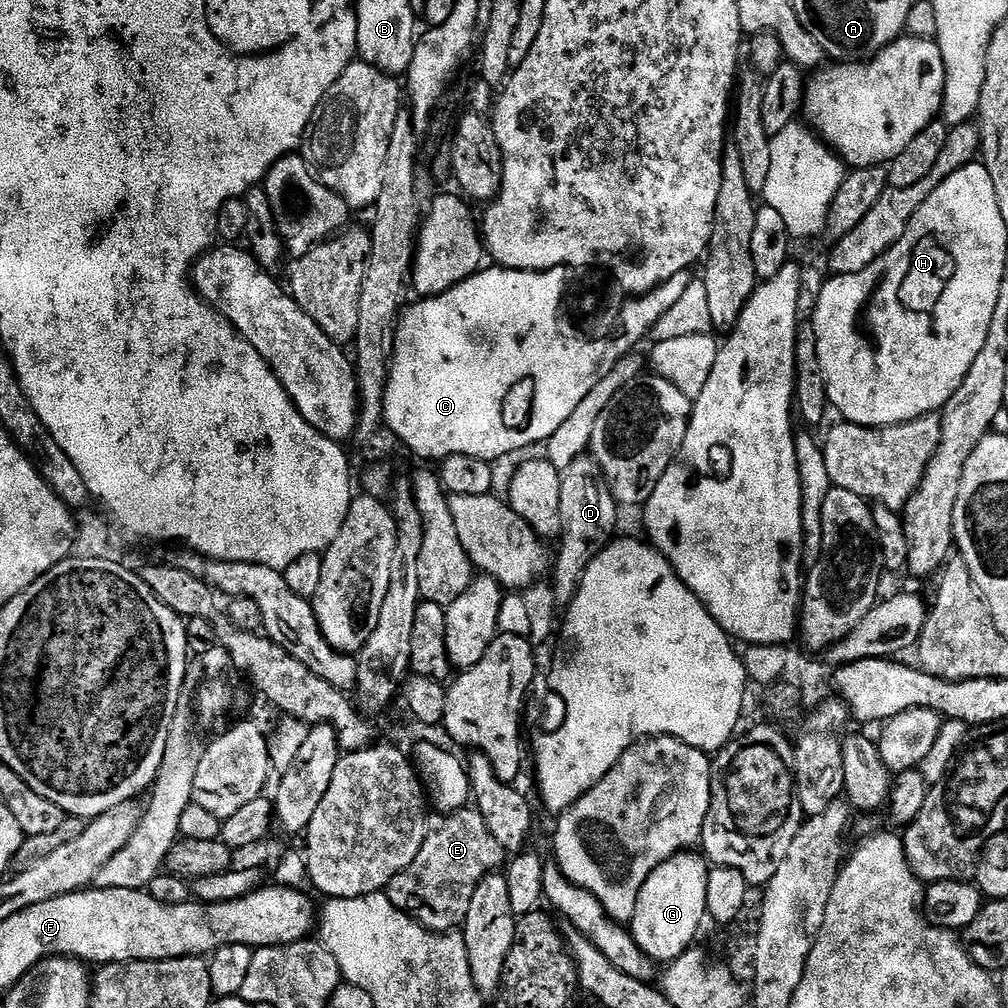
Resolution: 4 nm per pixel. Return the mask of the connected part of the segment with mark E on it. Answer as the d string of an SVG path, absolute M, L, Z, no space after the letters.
M465 806L441 815L439 819L437 824L435 821L429 827L418 850L418 858L414 858L406 870L394 874L386 895L395 908L418 921L423 928L450 932L464 925L470 911L470 898L474 898L478 882L505 867L506 853L498 846L494 834L490 834L486 822L482 822L482 814L478 814L475 807Z

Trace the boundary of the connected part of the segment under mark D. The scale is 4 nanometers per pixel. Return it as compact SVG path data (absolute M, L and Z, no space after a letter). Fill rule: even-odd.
M590 454L574 458L570 466L563 468L560 485L562 486L562 510L558 537L560 553L557 556L555 553L554 556L554 567L550 572L553 588L550 588L550 592L557 605L567 606L572 603L572 599L580 589L580 579L584 577L588 563L603 548L608 547L613 539L612 531L616 528L618 505L608 484L604 481L598 462Z

